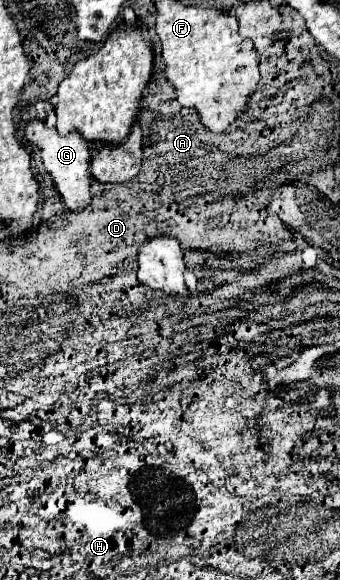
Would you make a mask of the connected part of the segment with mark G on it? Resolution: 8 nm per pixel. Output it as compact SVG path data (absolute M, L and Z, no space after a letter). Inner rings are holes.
M29 119L25 125L25 139L31 141L41 149L41 159L47 169L47 173L53 177L55 187L59 195L63 197L63 203L71 211L81 211L89 205L91 201L91 191L89 191L89 181L91 181L91 167L89 167L89 145L77 131L71 131L71 135L59 135L53 127L49 127L43 119Z

